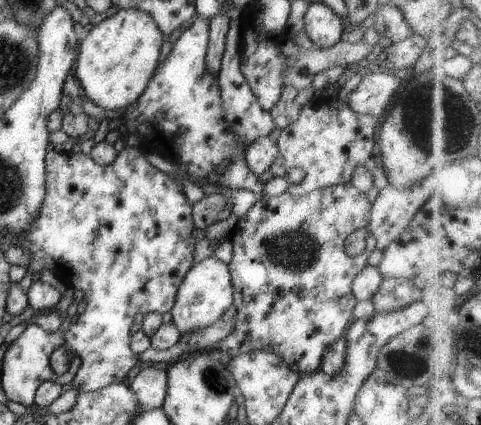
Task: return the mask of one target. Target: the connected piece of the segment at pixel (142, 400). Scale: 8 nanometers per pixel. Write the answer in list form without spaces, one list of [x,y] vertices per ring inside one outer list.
[[[150,366],[128,381],[142,409],[160,408],[167,394],[167,372]]]

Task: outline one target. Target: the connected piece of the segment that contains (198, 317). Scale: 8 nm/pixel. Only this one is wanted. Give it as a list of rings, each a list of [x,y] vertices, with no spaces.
[[[210,255],[193,264],[178,287],[175,302],[169,310],[173,316],[173,323],[176,324],[181,335],[206,328],[206,326],[218,322],[222,314],[232,306],[233,294],[234,287],[229,265],[214,255]]]

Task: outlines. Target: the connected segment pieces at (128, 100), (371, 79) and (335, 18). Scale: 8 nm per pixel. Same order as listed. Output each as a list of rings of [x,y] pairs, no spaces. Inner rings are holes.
[[[138,8],[116,11],[94,25],[80,44],[74,70],[84,99],[108,110],[128,107],[138,100],[160,62],[165,38],[152,15]]]
[[[374,68],[347,97],[348,106],[356,114],[379,116],[390,106],[403,75]]]
[[[310,3],[304,15],[305,31],[314,48],[332,48],[344,34],[342,18],[326,4]]]

